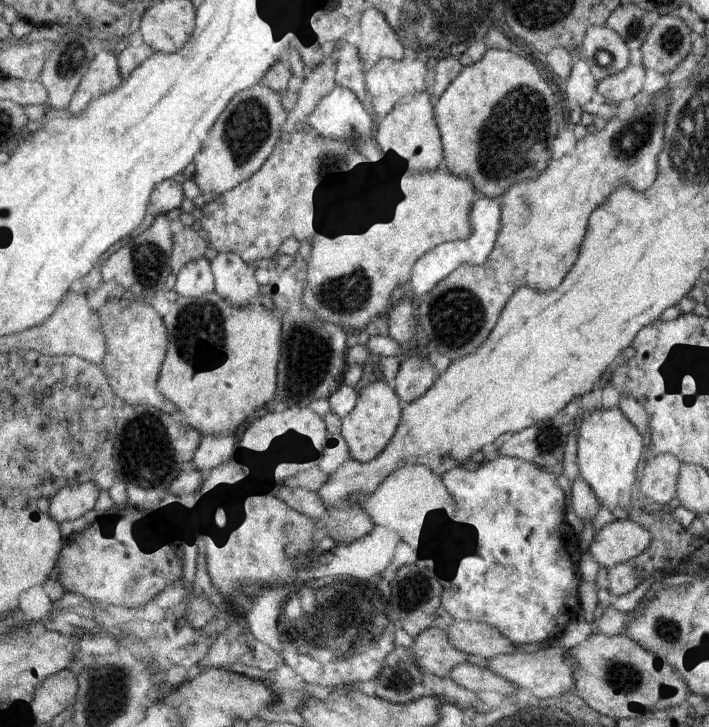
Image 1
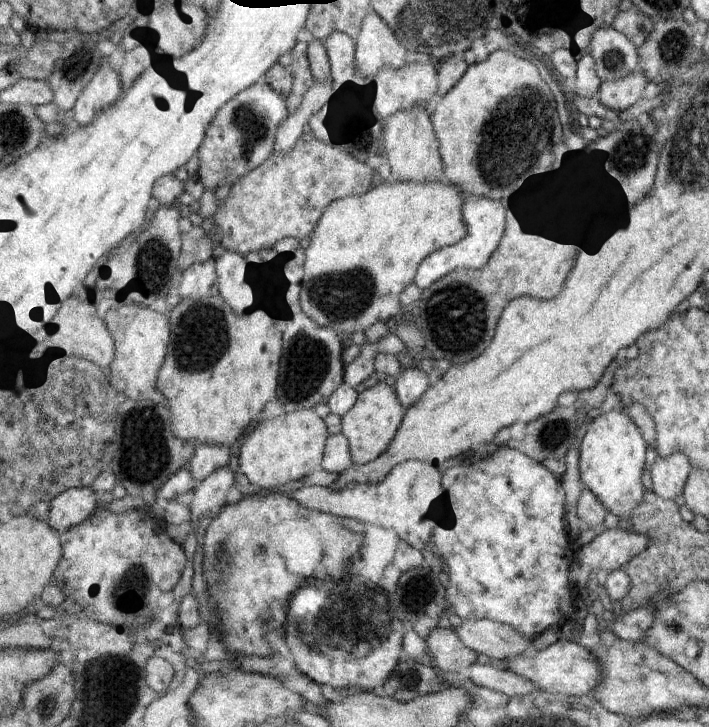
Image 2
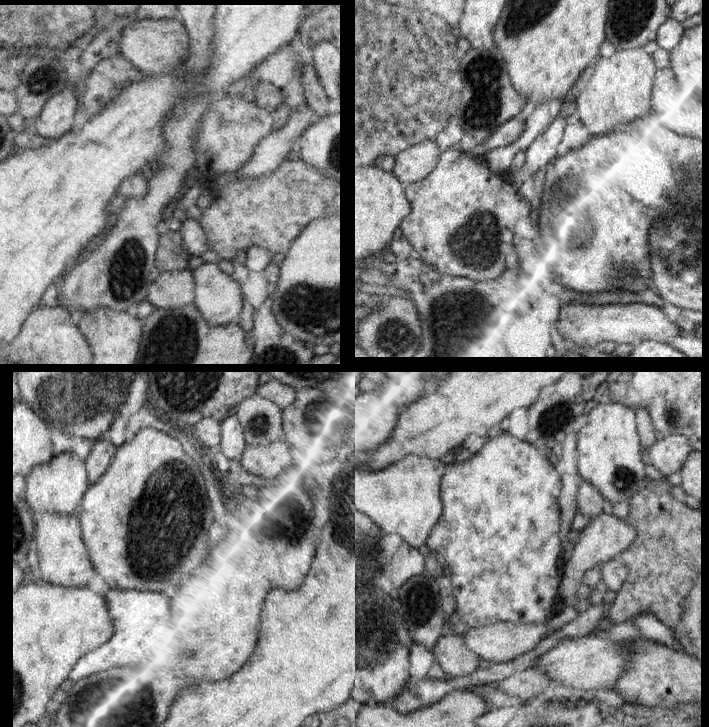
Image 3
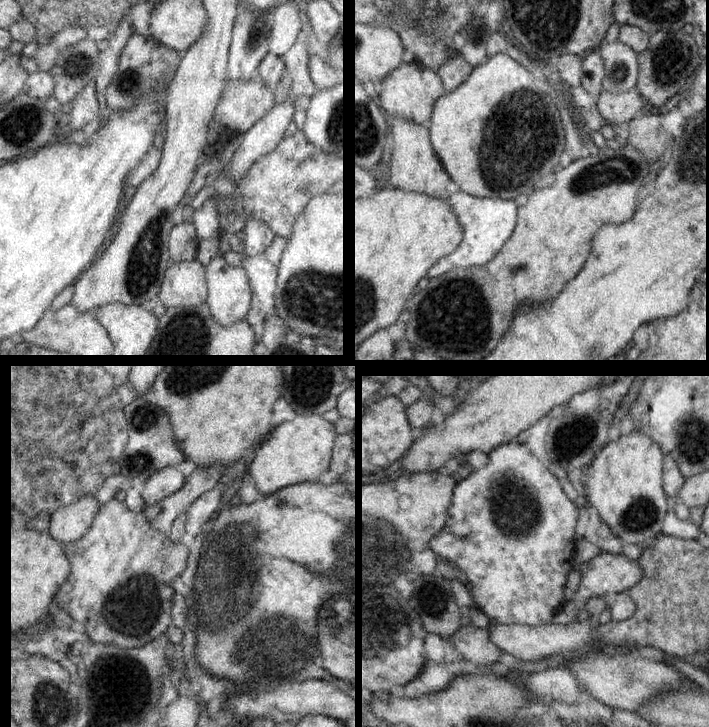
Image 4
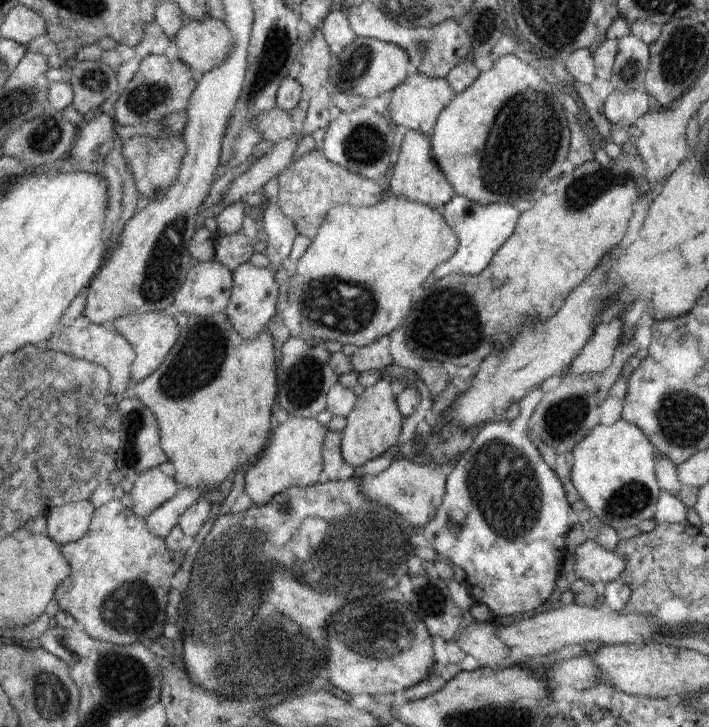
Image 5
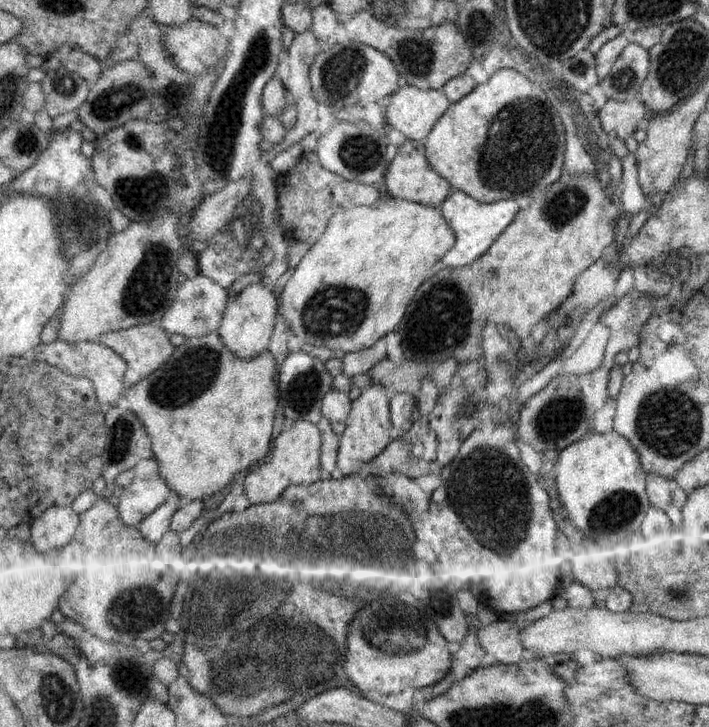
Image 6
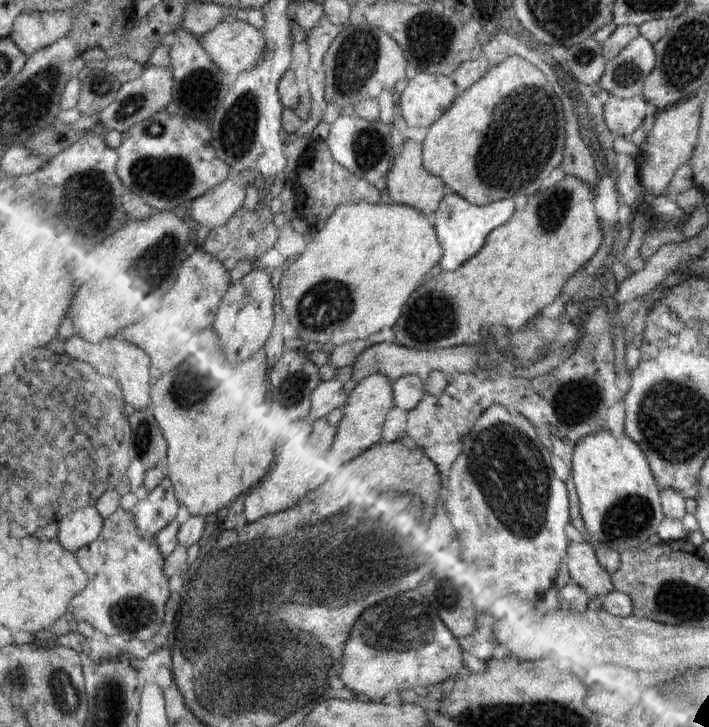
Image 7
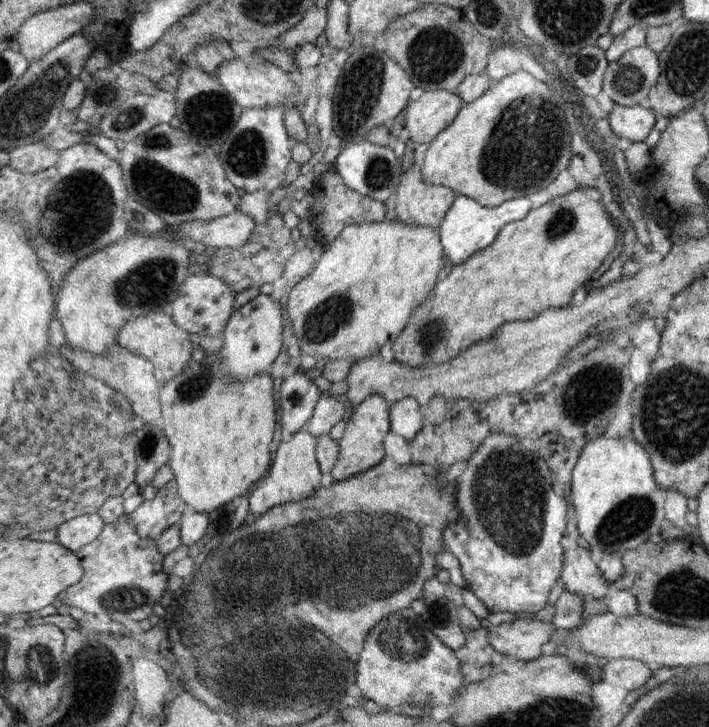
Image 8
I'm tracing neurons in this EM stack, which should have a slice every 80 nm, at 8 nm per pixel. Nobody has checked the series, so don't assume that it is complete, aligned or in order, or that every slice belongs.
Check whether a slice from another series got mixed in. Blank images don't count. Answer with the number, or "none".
none

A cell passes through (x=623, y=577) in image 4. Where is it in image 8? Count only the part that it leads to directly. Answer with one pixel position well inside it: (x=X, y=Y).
(x=581, y=577)

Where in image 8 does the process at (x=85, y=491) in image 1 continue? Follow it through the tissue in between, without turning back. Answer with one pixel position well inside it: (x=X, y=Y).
(x=81, y=531)

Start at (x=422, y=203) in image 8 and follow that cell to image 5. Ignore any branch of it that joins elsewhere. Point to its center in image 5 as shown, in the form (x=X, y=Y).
(x=416, y=177)

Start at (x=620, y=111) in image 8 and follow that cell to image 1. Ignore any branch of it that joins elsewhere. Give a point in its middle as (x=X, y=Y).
(x=630, y=81)

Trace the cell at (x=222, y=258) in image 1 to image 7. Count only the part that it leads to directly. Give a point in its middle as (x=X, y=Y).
(x=244, y=321)

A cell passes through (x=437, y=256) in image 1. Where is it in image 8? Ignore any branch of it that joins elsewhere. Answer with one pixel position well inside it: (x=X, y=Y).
(x=468, y=227)

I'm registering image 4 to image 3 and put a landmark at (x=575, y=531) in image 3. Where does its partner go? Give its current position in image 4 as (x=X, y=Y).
(x=586, y=558)

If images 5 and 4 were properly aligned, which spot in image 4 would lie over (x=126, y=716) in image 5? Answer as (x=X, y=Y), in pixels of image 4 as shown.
(x=127, y=721)

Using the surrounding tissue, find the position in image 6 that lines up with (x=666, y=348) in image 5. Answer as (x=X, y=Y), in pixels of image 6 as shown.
(x=654, y=355)

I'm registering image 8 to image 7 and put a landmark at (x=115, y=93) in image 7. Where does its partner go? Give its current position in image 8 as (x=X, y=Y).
(x=116, y=99)

